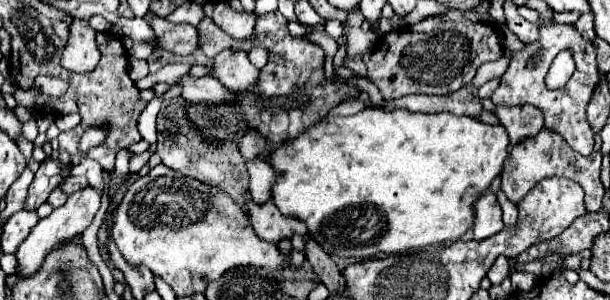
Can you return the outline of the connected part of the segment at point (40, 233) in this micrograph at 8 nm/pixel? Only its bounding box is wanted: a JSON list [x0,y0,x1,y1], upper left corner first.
[17,186,101,278]

